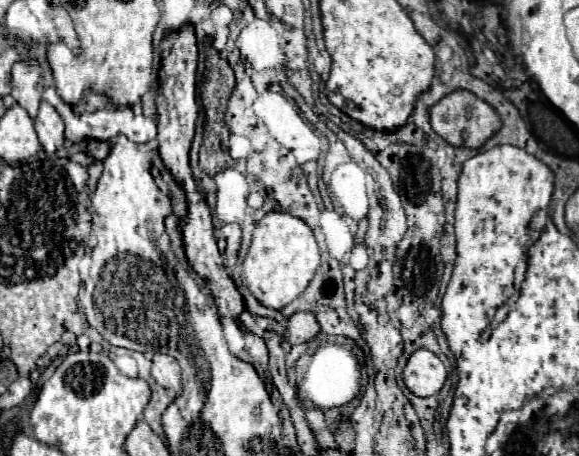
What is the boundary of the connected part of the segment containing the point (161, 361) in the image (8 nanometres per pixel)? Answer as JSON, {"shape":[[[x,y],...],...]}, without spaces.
{"shape":[[[155,354],[153,356],[151,376],[163,388],[167,388],[167,390],[171,390],[175,394],[181,392],[181,368],[179,368],[179,362],[173,356]]]}

